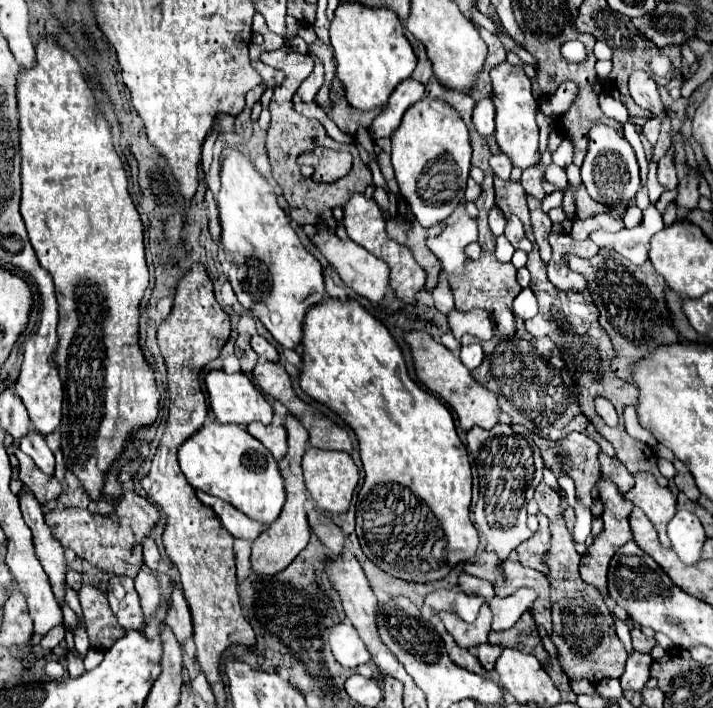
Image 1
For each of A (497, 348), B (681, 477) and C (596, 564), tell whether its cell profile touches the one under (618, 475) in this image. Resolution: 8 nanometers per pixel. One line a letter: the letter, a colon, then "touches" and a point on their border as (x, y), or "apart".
A: touches (607, 454)
B: apart
C: touches (612, 482)

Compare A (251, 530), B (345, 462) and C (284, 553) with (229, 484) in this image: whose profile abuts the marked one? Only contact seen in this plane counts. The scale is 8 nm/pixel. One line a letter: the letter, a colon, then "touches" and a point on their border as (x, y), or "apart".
A: touches (232, 506)
B: apart
C: touches (285, 493)

